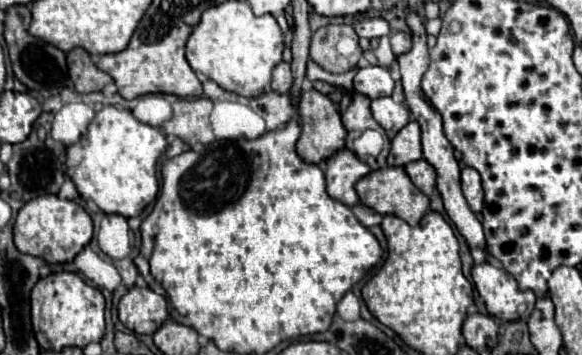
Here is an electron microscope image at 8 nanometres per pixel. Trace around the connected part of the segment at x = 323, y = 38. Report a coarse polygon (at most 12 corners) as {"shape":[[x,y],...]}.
{"shape":[[325,25],[311,37],[309,57],[329,73],[357,65],[361,49],[351,57],[335,45],[343,35],[355,37],[349,25]]}

